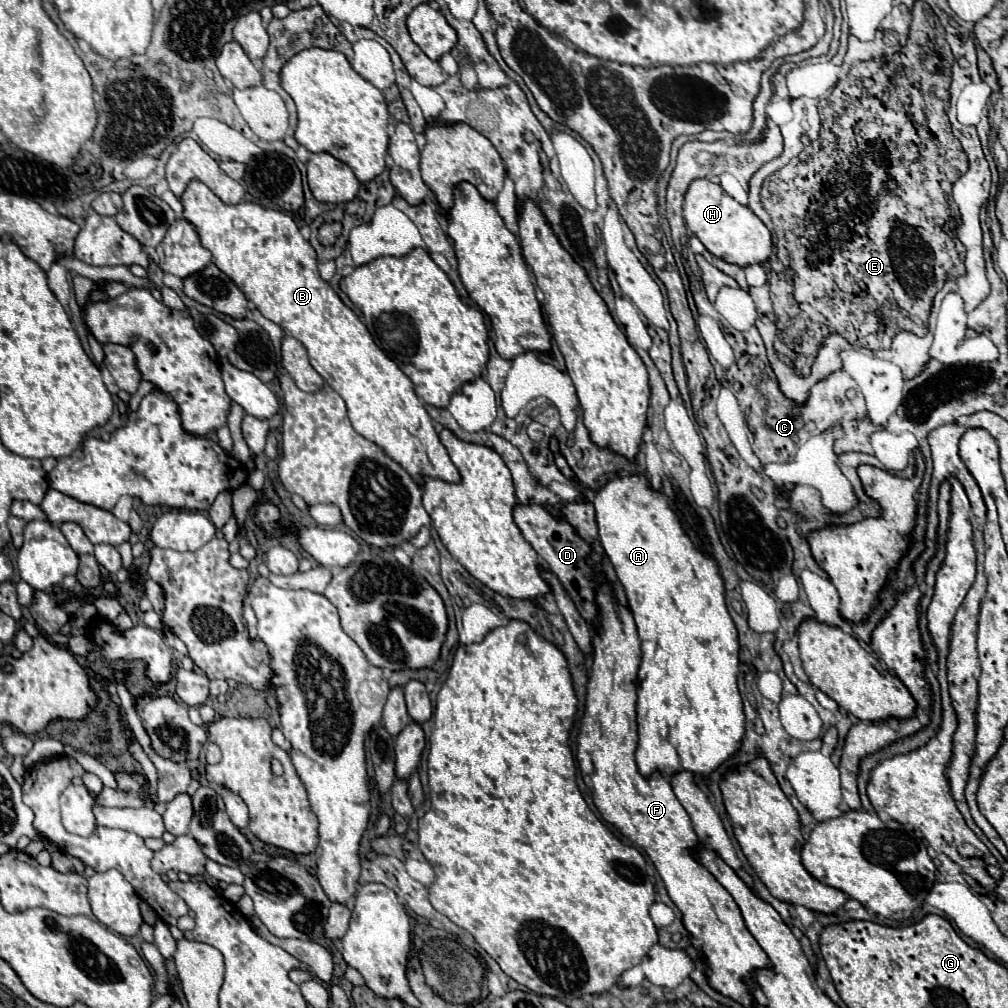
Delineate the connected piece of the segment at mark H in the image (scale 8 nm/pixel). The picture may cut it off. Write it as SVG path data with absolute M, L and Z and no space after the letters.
M696 179L688 187L684 199L684 221L692 235L696 235L702 245L726 263L748 267L752 263L764 263L772 255L772 237L766 225L744 205L728 197L718 183L708 179Z

